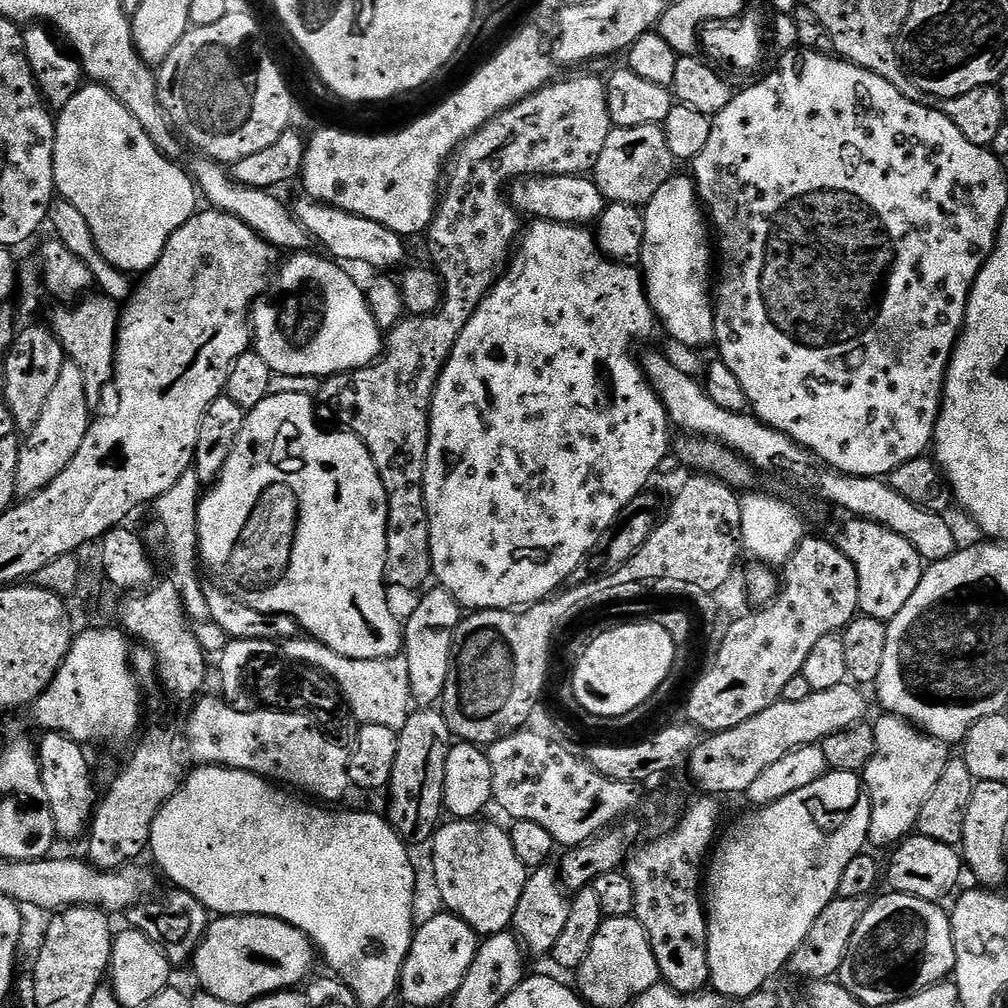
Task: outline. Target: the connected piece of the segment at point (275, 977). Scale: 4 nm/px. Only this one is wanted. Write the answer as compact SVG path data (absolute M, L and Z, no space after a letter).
M221 916L209 923L190 968L196 971L196 980L203 991L214 994L214 998L222 998L222 1002L247 1006L272 992L303 985L313 975L315 960L318 960L318 953L311 938L278 918Z

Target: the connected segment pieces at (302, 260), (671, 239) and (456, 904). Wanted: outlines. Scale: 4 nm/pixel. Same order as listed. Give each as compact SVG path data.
M292 254L287 257L288 260L284 265L281 263L275 269L274 275L271 277L270 283L264 289L260 299L252 307L250 313L250 327L254 337L254 351L262 358L266 358L266 366L272 368L273 373L281 376L319 376L327 378L336 376L340 372L356 372L360 368L366 367L367 364L372 364L379 360L386 348L386 340L382 335L382 330L378 326L378 322L374 318L374 314L368 305L368 298L363 287L356 285L356 280L345 270L337 261L331 258L325 258L323 255L312 256L313 254Z
M674 174L643 209L644 241L638 264L642 269L649 297L653 301L656 317L662 328L668 331L667 335L686 346L700 350L703 349L703 344L711 345L716 339L714 288L713 285L712 288L708 285L708 279L711 276L713 279L714 276L714 252L710 247L710 228L706 223L706 212L696 194L696 181L691 175L680 175Z
M485 818L471 820L449 819L441 823L432 834L432 876L436 879L436 892L445 909L453 916L462 918L474 931L477 937L493 936L511 929L514 909L526 890L530 869L518 858L514 851L514 842L510 842L510 831L507 827L499 828Z

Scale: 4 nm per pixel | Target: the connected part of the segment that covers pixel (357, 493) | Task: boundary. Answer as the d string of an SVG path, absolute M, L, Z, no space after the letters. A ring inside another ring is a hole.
M273 392L258 406L247 413L242 434L226 458L226 466L216 483L201 495L198 510L198 534L200 535L200 559L205 569L217 576L227 591L239 594L241 602L249 604L259 612L270 612L274 616L293 616L297 625L304 628L311 639L325 644L336 654L348 659L388 659L401 655L404 634L399 619L390 614L387 605L387 587L384 578L388 561L388 495L382 486L382 478L374 464L370 450L352 432L323 432L316 425L316 408L313 397L306 394L278 394Z

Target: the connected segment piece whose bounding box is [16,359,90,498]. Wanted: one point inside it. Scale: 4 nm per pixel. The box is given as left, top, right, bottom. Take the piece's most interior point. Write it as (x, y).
(46, 451)

